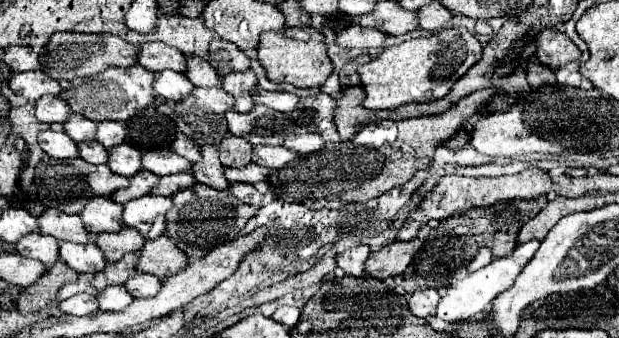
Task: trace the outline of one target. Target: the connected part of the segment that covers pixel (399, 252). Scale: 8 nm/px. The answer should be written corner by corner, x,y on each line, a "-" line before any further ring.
424,225
424,227
420,227
420,231
416,233
416,237
412,241
406,241
406,243
394,241
394,243
370,253
370,257
366,261
366,271
376,279
386,279
386,277
404,273
404,269
410,265
416,251
424,245
428,233
430,233
430,227

